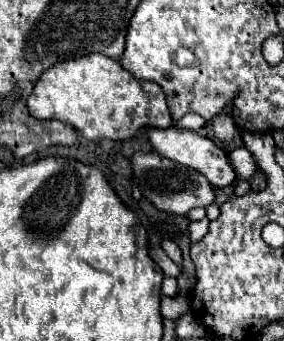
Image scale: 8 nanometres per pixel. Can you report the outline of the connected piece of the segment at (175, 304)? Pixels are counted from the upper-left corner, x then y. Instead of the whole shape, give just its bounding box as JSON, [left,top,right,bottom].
[160,292,190,320]

